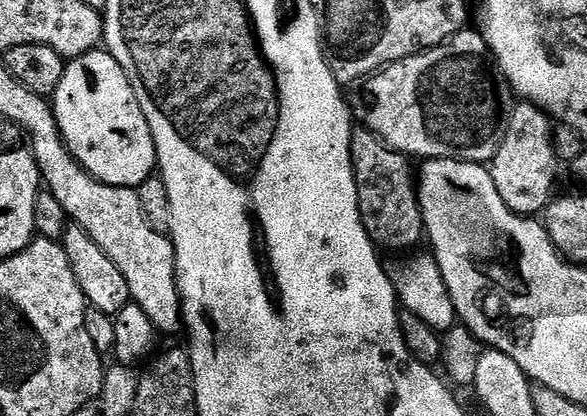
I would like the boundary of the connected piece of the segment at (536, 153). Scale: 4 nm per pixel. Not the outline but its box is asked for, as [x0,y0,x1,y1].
[488,103,559,215]

